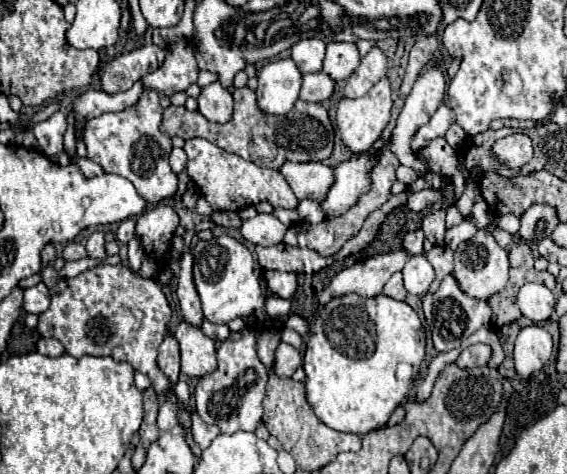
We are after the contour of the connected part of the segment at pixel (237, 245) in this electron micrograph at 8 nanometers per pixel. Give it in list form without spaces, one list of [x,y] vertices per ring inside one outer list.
[[[219,235],[209,241],[199,239],[193,249],[193,257],[193,281],[207,321],[227,325],[235,317],[247,317],[255,309],[265,307],[259,275],[255,275],[253,255],[241,241],[231,235]]]

